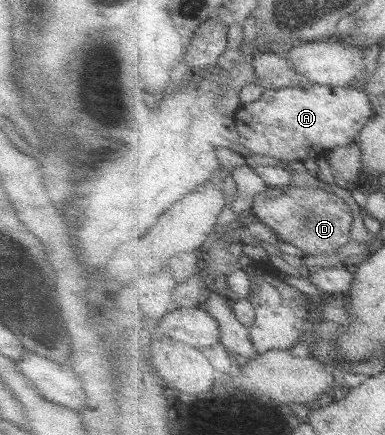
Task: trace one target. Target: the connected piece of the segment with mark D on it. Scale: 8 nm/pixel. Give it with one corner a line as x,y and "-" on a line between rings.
293,184
278,196
261,193
255,198
251,212
259,216
262,223
270,225
281,240
300,248
303,258
312,259
318,265
351,241
349,236
356,220
350,206
323,185
312,188
310,185
298,187
298,184

